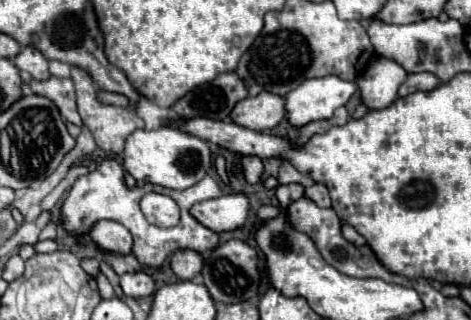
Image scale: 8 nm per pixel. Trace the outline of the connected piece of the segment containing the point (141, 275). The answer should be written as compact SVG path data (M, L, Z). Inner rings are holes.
M134 272L120 276L120 286L126 296L146 298L154 292L154 280L146 272Z

